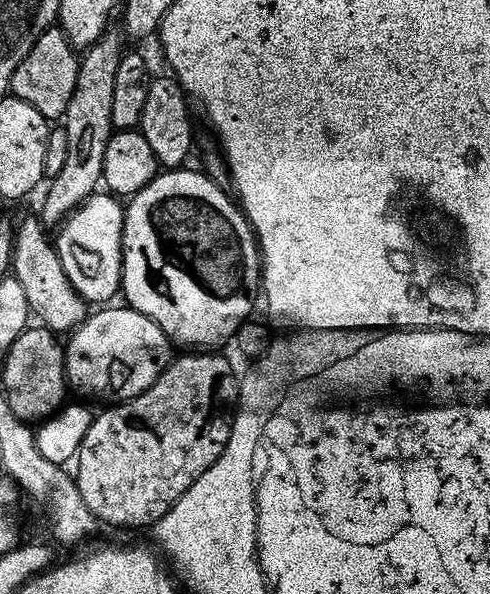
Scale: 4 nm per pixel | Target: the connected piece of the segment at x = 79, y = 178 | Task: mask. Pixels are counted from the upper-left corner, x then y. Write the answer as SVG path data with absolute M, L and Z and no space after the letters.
M107 29L97 42L91 43L80 55L77 63L75 92L71 92L71 100L63 115L67 132L67 160L59 176L48 183L49 191L39 211L39 217L46 227L53 228L64 222L102 185L103 152L107 150L109 137L115 132L111 124L111 91L115 89L115 71L119 68L123 53L123 34L120 29L117 30Z

